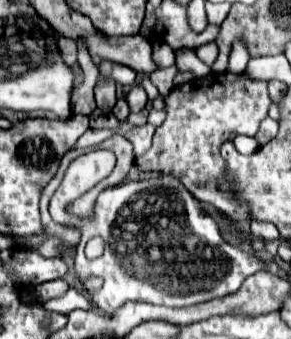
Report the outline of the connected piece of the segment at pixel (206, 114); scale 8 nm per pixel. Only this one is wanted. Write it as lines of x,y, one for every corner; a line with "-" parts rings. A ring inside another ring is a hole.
208,74
206,78
194,78
186,84
176,86
168,96
166,96
166,120
162,126
156,128
152,148
144,152
142,156
136,158
136,168
142,172
162,172
178,178
184,188
188,188
198,200
226,212
230,218
244,218
248,210
244,210
242,202
236,202
236,196
232,194
232,184
224,178
224,160
220,156
220,146
226,140
234,140
236,136
254,136
258,132
260,122
268,116
270,108
270,96
268,96
268,86
266,82
258,82
248,78
246,74

